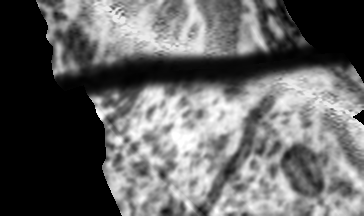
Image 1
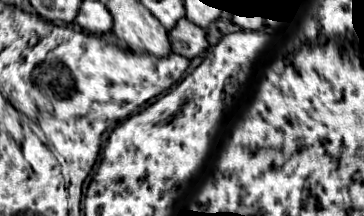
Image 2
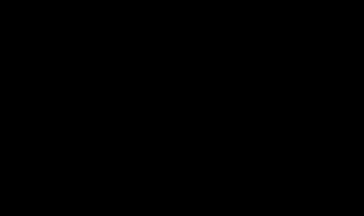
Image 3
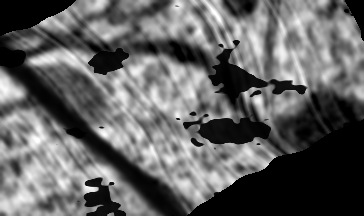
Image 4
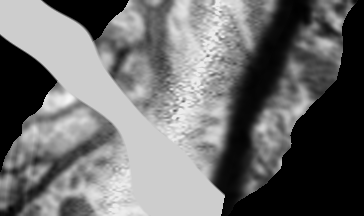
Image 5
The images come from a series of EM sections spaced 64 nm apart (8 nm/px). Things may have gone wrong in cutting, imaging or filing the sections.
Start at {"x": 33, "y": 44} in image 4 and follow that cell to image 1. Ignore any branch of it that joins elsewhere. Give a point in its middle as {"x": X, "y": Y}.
{"x": 275, "y": 27}

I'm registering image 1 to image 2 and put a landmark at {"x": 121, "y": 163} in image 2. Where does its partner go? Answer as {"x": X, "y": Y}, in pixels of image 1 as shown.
{"x": 207, "y": 159}

